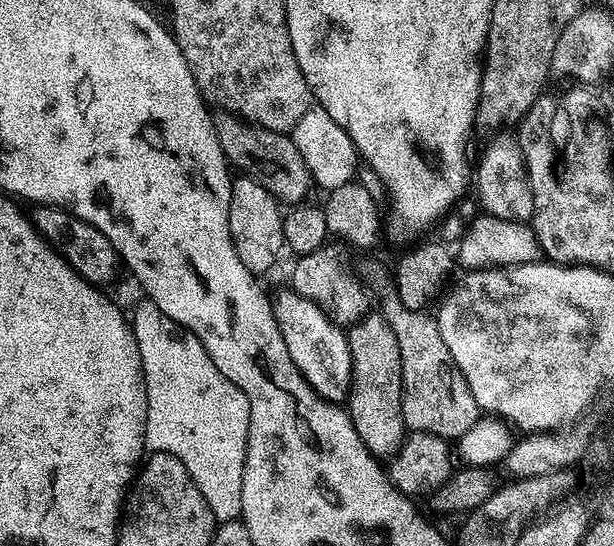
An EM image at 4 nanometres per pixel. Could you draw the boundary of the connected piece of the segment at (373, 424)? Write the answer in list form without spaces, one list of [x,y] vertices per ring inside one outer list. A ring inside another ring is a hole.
[[[380,312],[364,314],[347,327],[346,333],[352,357],[352,388],[346,409],[368,451],[377,456],[391,456],[406,437],[402,416],[404,361],[398,352],[398,336],[394,336],[394,328],[390,328],[388,319]]]

